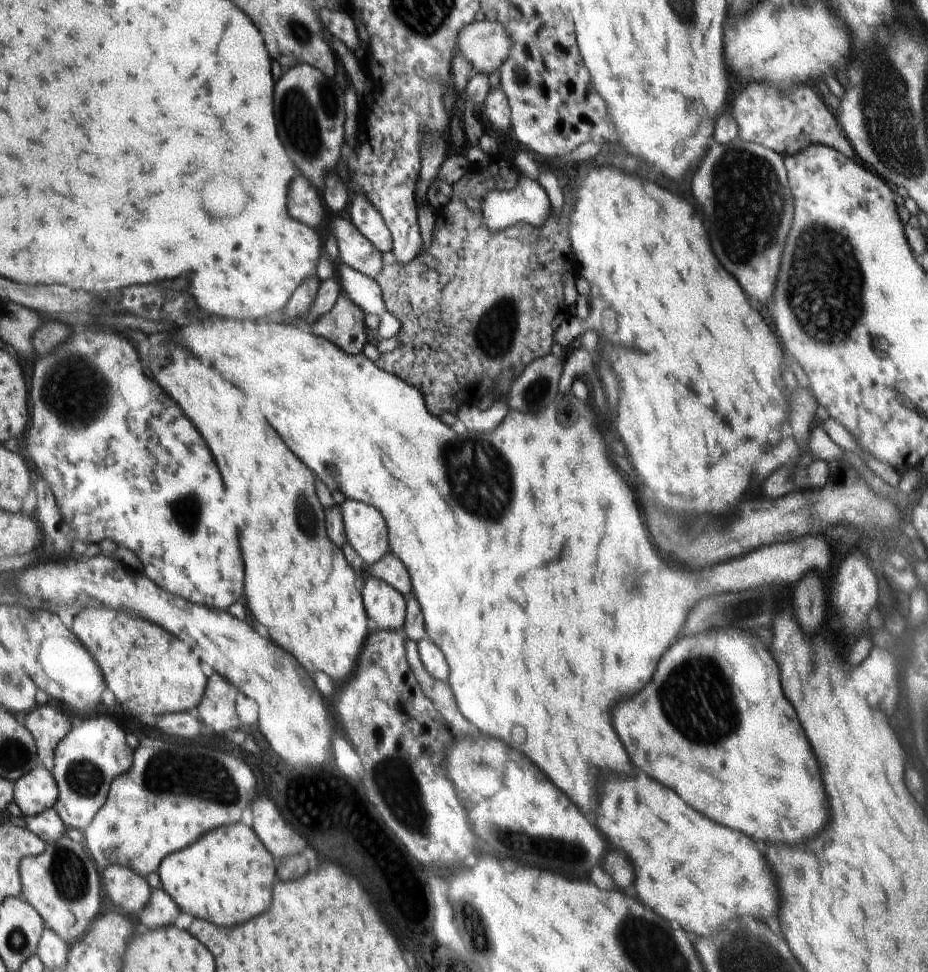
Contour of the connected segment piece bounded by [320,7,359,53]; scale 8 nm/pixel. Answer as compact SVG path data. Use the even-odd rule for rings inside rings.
M324 7L320 10L320 20L327 34L338 38L353 53L358 50L359 38L356 24L347 8L343 7L341 11L332 12L328 7Z

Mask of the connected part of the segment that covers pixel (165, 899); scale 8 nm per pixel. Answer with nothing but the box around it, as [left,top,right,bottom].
[139,888,180,930]

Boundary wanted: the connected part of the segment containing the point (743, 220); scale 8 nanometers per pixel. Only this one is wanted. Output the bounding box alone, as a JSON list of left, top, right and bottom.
[692,138,794,306]

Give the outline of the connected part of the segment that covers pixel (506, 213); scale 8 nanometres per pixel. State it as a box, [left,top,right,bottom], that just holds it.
[482,169,551,232]

